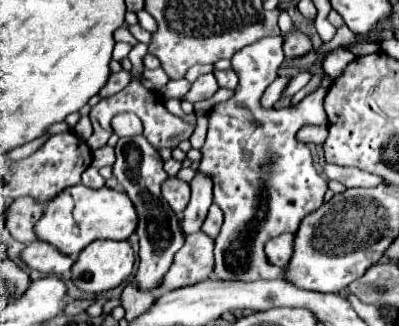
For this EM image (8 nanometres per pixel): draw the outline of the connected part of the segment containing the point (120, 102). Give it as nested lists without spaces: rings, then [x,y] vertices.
[[[136,44],[136,46],[132,48],[132,52],[128,54],[128,58],[130,58],[130,62],[132,62],[132,80],[130,80],[130,84],[128,84],[122,92],[114,94],[114,96],[110,96],[110,98],[102,98],[96,106],[92,106],[90,120],[92,120],[94,132],[92,132],[92,136],[88,138],[88,146],[90,146],[92,150],[106,146],[106,142],[108,142],[108,138],[110,138],[110,120],[112,120],[116,114],[120,114],[120,112],[134,112],[134,114],[142,120],[142,124],[144,124],[144,138],[146,138],[156,150],[160,150],[160,148],[176,148],[182,140],[188,140],[188,138],[192,136],[194,126],[192,126],[190,122],[182,120],[180,116],[170,114],[170,112],[164,108],[162,100],[160,100],[154,92],[146,90],[144,84],[140,82],[140,80],[142,80],[142,72],[144,72],[144,62],[142,62],[142,60],[144,60],[146,52],[148,52],[148,46],[146,46],[146,44]]]

